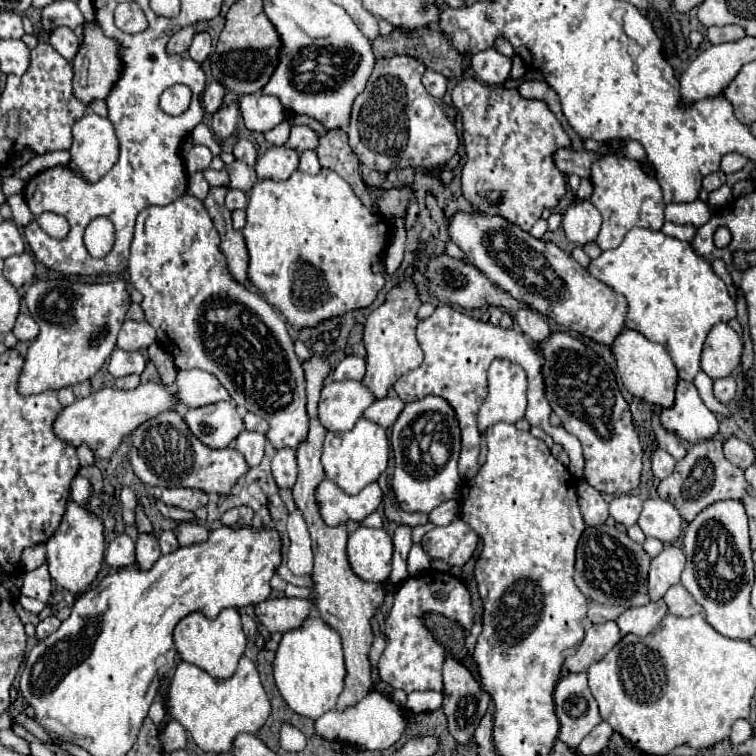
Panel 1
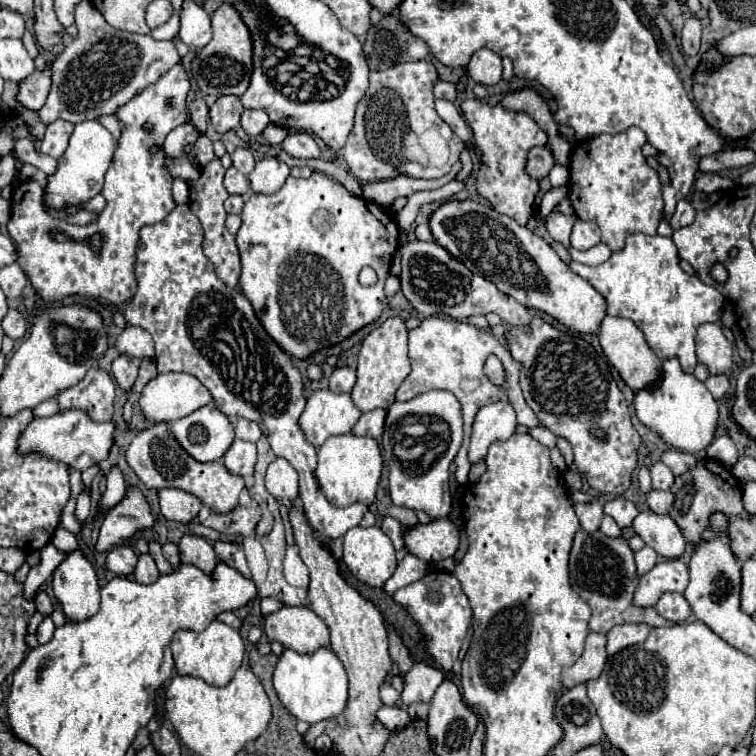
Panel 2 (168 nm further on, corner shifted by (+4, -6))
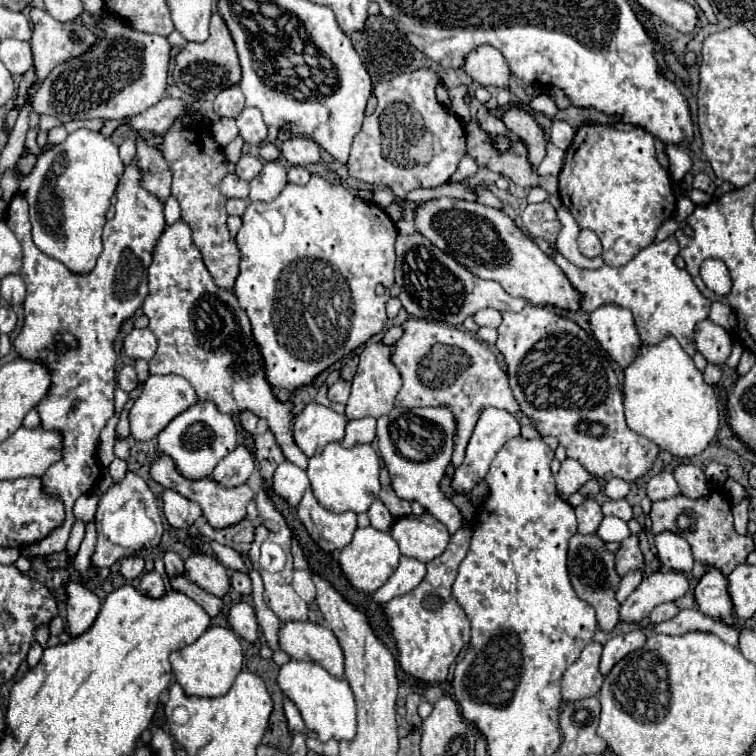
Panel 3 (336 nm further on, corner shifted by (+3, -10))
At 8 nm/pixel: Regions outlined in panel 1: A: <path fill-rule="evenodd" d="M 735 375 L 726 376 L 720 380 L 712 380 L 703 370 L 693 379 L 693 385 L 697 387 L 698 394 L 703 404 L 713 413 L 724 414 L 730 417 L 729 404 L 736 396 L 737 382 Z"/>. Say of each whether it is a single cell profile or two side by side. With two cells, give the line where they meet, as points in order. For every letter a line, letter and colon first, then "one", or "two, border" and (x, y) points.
A: two, border (714, 380), (712, 384), (713, 394), (726, 405)

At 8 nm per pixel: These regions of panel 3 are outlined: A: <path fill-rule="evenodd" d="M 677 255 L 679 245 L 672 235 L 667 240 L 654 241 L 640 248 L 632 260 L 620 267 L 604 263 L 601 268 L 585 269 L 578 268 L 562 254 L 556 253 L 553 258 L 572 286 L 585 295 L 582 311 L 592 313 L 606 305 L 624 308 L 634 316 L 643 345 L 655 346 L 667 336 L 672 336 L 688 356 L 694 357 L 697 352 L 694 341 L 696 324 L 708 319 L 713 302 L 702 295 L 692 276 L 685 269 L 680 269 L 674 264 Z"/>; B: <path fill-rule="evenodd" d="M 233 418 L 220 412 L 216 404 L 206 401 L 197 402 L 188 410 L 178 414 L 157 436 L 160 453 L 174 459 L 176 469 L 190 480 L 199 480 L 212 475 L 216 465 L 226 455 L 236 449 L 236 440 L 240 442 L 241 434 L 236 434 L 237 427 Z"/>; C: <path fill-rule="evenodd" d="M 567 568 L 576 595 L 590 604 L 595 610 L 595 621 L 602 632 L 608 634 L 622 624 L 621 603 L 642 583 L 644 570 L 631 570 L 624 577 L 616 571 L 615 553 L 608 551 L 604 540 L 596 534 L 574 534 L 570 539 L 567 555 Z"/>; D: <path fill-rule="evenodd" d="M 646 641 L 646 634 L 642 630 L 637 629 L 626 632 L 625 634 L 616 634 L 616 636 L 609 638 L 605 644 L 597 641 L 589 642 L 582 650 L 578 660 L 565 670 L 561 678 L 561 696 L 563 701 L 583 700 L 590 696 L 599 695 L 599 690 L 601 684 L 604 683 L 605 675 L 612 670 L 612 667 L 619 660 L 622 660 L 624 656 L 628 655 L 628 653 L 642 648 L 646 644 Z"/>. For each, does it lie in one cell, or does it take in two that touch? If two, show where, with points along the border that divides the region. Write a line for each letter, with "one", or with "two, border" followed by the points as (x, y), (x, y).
A: one
B: one
C: two, border (621, 577), (615, 592), (615, 597), (621, 602)
D: two, border (603, 644), (598, 668), (604, 675)

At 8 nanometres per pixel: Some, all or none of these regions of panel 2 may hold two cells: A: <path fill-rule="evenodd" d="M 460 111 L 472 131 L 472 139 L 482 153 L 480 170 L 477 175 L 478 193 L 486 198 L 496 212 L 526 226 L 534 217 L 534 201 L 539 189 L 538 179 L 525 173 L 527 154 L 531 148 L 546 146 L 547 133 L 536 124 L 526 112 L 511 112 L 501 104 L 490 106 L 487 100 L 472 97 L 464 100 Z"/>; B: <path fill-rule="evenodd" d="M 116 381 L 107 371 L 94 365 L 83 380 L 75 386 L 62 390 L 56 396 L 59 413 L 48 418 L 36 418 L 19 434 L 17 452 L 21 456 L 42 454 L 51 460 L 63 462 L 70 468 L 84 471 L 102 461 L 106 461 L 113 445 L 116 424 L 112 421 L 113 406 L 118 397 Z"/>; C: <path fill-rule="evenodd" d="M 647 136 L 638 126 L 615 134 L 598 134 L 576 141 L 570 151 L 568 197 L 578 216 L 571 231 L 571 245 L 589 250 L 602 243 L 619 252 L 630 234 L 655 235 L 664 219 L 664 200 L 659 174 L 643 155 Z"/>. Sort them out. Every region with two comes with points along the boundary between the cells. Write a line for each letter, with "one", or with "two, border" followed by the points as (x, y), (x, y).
A: one
B: two, border (59, 413), (66, 409), (81, 409), (95, 421), (111, 421)
C: two, border (578, 219), (593, 221), (599, 228), (601, 242)

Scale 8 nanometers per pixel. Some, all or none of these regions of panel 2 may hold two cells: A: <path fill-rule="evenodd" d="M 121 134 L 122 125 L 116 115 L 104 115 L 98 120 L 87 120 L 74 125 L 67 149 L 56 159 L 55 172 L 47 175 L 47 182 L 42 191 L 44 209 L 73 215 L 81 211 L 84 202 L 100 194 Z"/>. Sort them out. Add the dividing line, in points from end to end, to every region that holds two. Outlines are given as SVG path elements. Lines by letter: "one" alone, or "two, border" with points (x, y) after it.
A: two, border (97, 121), (110, 133), (116, 142)

